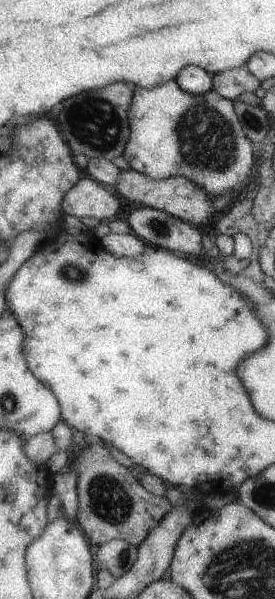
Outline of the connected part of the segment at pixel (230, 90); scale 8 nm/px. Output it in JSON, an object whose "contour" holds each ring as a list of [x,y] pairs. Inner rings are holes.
{"contour":[[[244,66],[226,69],[211,75],[212,89],[220,96],[234,100],[242,92],[252,92],[259,86],[259,80]]]}

